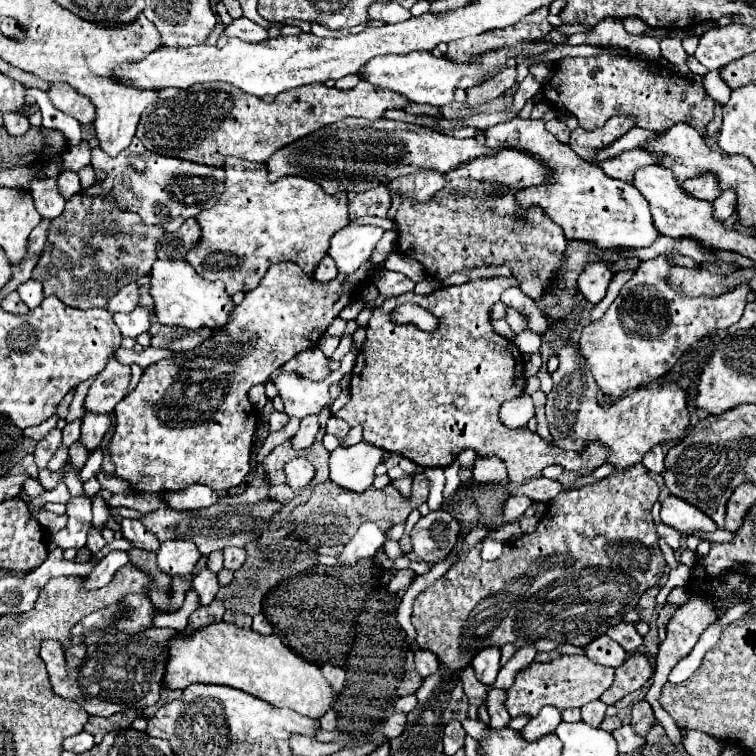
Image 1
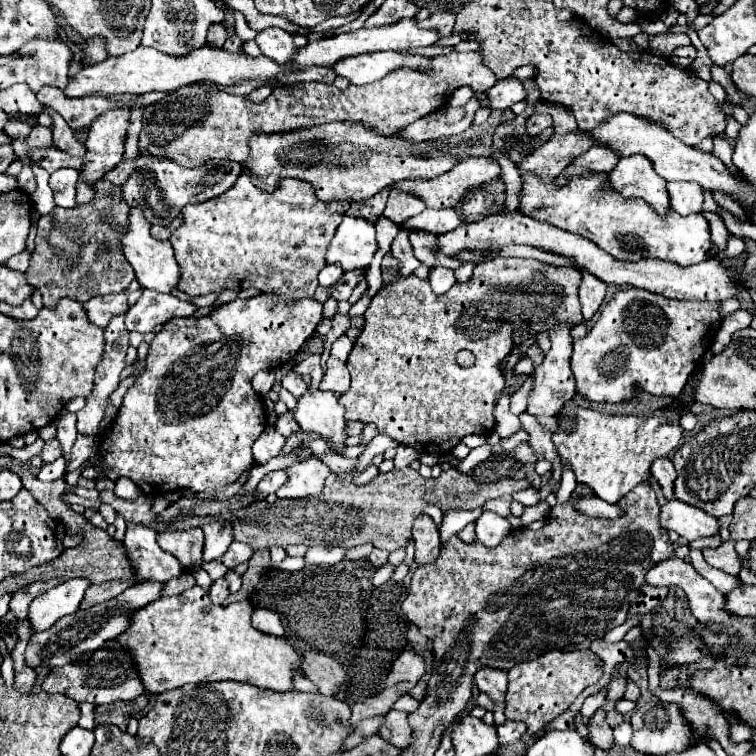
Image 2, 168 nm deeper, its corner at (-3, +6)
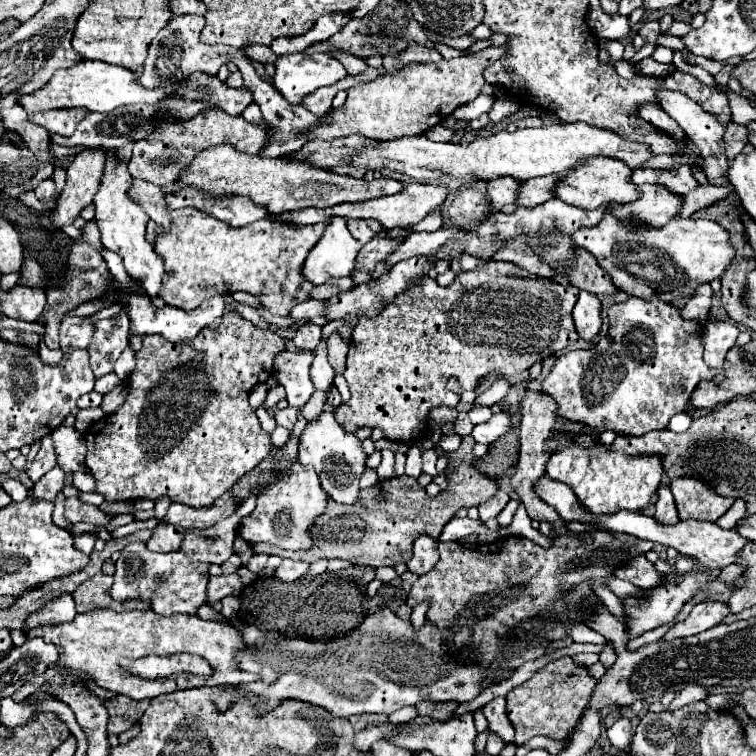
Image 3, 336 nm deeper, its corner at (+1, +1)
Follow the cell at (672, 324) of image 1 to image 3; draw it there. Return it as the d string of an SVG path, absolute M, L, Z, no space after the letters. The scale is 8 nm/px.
M628 299L624 303L618 303L618 305L612 305L608 309L608 319L610 319L610 331L606 337L602 337L598 341L598 345L594 349L588 349L588 351L568 351L564 353L562 357L556 359L552 371L544 377L542 381L542 393L550 395L556 403L558 403L558 417L562 419L568 419L568 421L576 421L576 423L584 423L596 431L614 431L614 433L620 433L620 435L630 435L630 437L640 437L648 431L654 431L654 429L666 429L668 427L668 421L672 415L676 413L682 413L686 411L688 407L688 401L690 401L690 395L692 391L696 389L696 385L704 379L714 379L716 375L720 375L722 371L720 369L712 369L708 367L704 361L702 361L702 341L700 341L700 331L702 327L696 323L696 321L684 321L680 317L680 309L660 301L660 299L650 299L650 301L642 301L642 299Z

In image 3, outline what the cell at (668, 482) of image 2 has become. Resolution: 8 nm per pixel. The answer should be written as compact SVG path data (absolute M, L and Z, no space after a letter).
M660 487L658 489L658 501L656 501L656 515L654 519L658 523L666 523L666 525L676 525L678 519L678 511L674 507L674 497L670 493L670 487Z

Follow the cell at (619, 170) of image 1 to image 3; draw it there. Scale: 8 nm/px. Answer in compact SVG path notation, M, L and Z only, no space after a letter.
M546 175L546 177L534 177L534 179L526 179L520 181L520 189L518 189L518 199L514 201L516 207L534 207L540 205L548 199L552 199L554 195L550 195L550 183L554 183L554 179L562 179L562 175Z

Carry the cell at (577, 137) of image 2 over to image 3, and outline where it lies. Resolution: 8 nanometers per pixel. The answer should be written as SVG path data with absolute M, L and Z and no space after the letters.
M502 177L488 181L488 197L490 197L490 213L498 213L506 203L514 203L514 195L518 195L516 179Z

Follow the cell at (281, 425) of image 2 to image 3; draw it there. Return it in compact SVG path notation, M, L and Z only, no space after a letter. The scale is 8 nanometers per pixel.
M286 407L286 409L276 409L274 411L276 423L278 425L284 425L286 429L292 429L294 427L296 417L298 417L298 409L294 409L294 407Z

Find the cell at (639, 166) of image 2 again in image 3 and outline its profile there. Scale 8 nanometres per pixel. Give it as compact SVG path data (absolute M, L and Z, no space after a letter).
M592 157L580 161L570 175L560 179L556 187L552 189L554 197L582 209L598 209L608 203L630 203L638 197L636 185L630 181L632 169L626 167L626 163L610 157Z

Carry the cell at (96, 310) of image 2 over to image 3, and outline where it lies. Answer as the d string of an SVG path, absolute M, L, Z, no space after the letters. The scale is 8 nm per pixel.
M66 317L60 323L60 349L70 353L76 349L86 349L94 335L94 323L88 317Z

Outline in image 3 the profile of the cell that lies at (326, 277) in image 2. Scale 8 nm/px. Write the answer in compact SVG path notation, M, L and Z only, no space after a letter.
M330 281L330 283L324 283L324 285L314 287L314 289L310 291L310 299L318 299L318 301L322 301L322 299L332 297L332 293L334 293L334 295L338 295L338 293L340 293L340 289L338 289L336 281Z

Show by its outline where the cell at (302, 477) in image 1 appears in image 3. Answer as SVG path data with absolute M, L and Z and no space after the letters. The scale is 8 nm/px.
M296 463L288 479L268 487L258 497L256 509L248 517L242 519L238 527L238 535L248 545L264 541L264 543L272 543L272 545L278 545L282 549L292 549L292 551L310 549L314 545L310 529L316 517L324 513L326 503L328 503L328 495L322 491L318 483L318 475L314 475L314 471L306 471L300 463Z

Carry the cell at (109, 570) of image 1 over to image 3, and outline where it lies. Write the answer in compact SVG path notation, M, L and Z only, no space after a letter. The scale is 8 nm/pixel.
M60 595L60 597L52 599L50 603L46 603L46 607L42 611L30 615L26 625L28 625L28 629L34 629L34 627L44 625L44 623L72 621L74 617L76 617L76 609L74 609L72 595Z

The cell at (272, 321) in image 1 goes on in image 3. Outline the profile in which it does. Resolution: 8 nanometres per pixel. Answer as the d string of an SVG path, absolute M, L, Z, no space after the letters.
M234 311L230 313L230 319L226 319L226 323L222 323L222 327L218 327L218 329L206 327L206 331L202 331L202 335L196 335L194 339L190 339L190 343L166 343L166 339L162 339L160 335L144 337L142 349L136 353L136 369L128 377L128 395L126 395L124 405L116 413L106 415L104 419L96 421L84 435L86 449L88 449L84 463L96 481L96 493L100 493L104 497L104 501L134 501L134 499L156 501L158 497L170 497L172 503L182 503L182 505L190 505L190 507L210 507L222 493L232 489L244 473L254 469L256 463L260 459L264 459L268 455L268 451L272 449L270 435L260 427L258 417L248 403L248 391L254 385L264 383L268 377L272 377L272 361L280 351L286 349L284 343L286 343L284 337L278 337L272 331L256 329L250 321L242 319Z

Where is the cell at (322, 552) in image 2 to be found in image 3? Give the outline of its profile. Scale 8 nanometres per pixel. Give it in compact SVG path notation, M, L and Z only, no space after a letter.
M282 559L280 567L274 571L274 577L280 581L296 581L308 571L310 563L298 559Z

